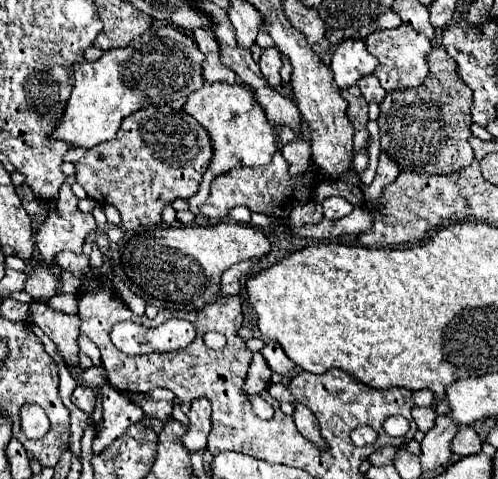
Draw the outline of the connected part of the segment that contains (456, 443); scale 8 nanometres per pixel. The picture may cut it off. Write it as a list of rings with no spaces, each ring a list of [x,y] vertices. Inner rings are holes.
[[[462,425],[460,431],[456,433],[456,437],[452,439],[452,445],[450,445],[452,453],[460,455],[460,457],[468,457],[468,455],[478,455],[482,451],[482,441],[478,437],[478,433],[468,427],[468,425]]]

